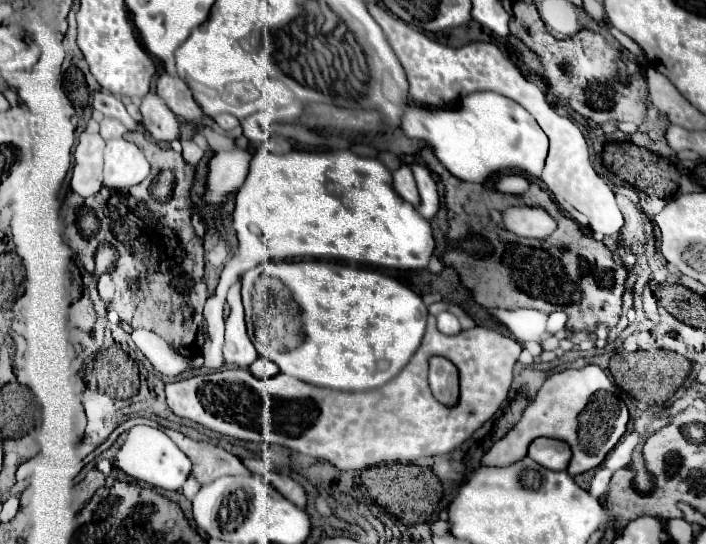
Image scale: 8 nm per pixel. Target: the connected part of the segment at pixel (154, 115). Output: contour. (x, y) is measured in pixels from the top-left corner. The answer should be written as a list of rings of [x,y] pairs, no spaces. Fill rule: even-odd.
[[[141,111],[143,125],[155,141],[175,141],[181,137],[179,117],[173,111]]]

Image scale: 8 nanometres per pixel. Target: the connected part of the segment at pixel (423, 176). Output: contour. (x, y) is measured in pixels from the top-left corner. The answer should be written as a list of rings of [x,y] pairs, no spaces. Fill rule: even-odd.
[[[411,165],[415,181],[419,185],[419,195],[421,195],[421,205],[417,211],[429,221],[437,211],[439,211],[439,193],[437,193],[437,183],[431,177],[431,171],[421,165]]]

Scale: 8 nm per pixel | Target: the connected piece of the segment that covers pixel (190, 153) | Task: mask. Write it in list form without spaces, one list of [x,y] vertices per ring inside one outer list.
[[[181,139],[181,143],[183,143],[183,157],[185,157],[185,161],[187,161],[189,165],[197,167],[197,163],[199,163],[201,157],[203,157],[203,151],[201,151],[193,141]]]

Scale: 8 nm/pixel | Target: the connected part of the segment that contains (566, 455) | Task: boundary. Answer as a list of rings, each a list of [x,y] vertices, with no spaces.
[[[539,437],[529,445],[529,453],[527,453],[535,463],[539,463],[545,469],[551,471],[563,471],[567,469],[569,461],[571,461],[571,449],[565,441],[559,439],[545,439]]]

